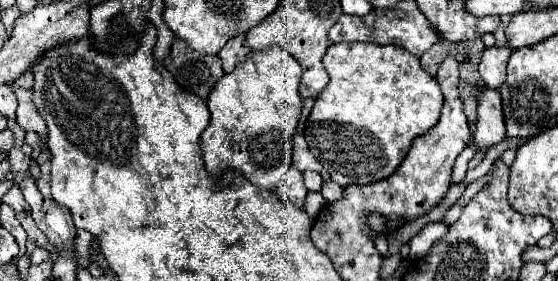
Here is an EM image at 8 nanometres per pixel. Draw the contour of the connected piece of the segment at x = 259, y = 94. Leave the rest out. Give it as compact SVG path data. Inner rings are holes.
M266 47L258 53L250 53L244 63L240 63L232 73L226 73L214 91L208 95L208 109L210 109L210 125L202 133L202 151L206 171L214 179L222 179L226 171L236 171L246 175L246 179L260 187L270 189L278 185L282 179L286 165L290 163L290 145L296 133L296 125L302 111L302 99L298 95L302 77L300 63L280 47Z

